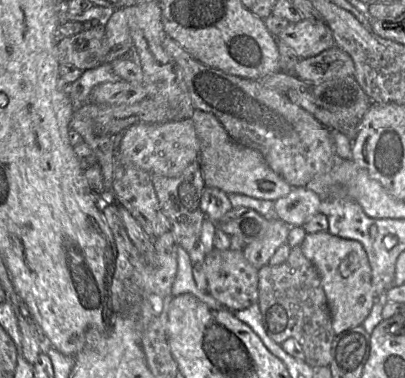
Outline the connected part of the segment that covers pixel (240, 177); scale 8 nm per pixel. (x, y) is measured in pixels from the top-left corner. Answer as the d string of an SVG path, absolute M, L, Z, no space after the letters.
M194 110L191 121L200 141L199 164L207 188L269 201L289 194L293 187L268 166L261 153L232 140L213 114Z

